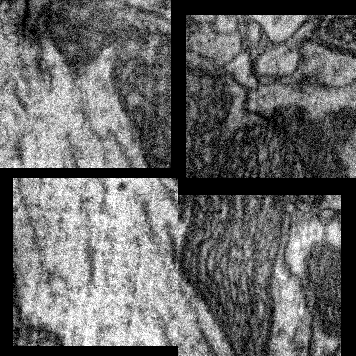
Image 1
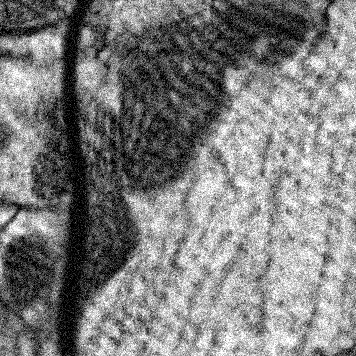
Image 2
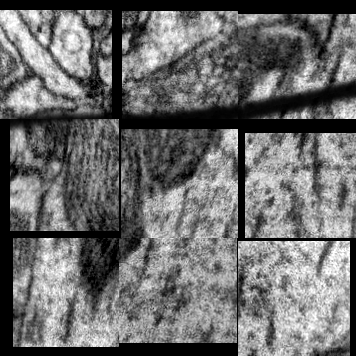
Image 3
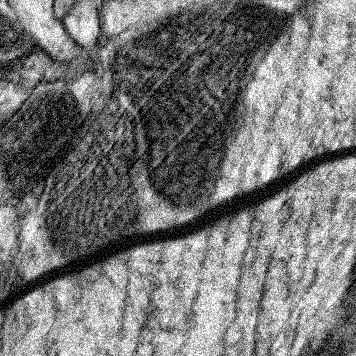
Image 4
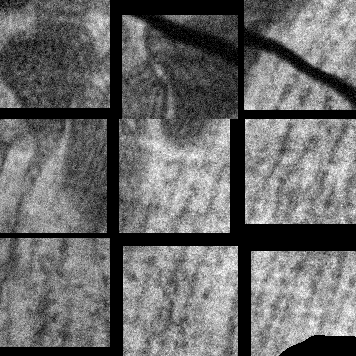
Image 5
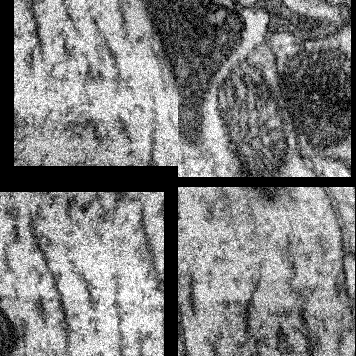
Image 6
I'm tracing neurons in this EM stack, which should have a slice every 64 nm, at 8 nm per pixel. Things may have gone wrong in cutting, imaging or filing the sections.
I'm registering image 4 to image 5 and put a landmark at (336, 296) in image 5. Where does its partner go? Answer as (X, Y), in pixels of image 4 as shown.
(301, 287)

